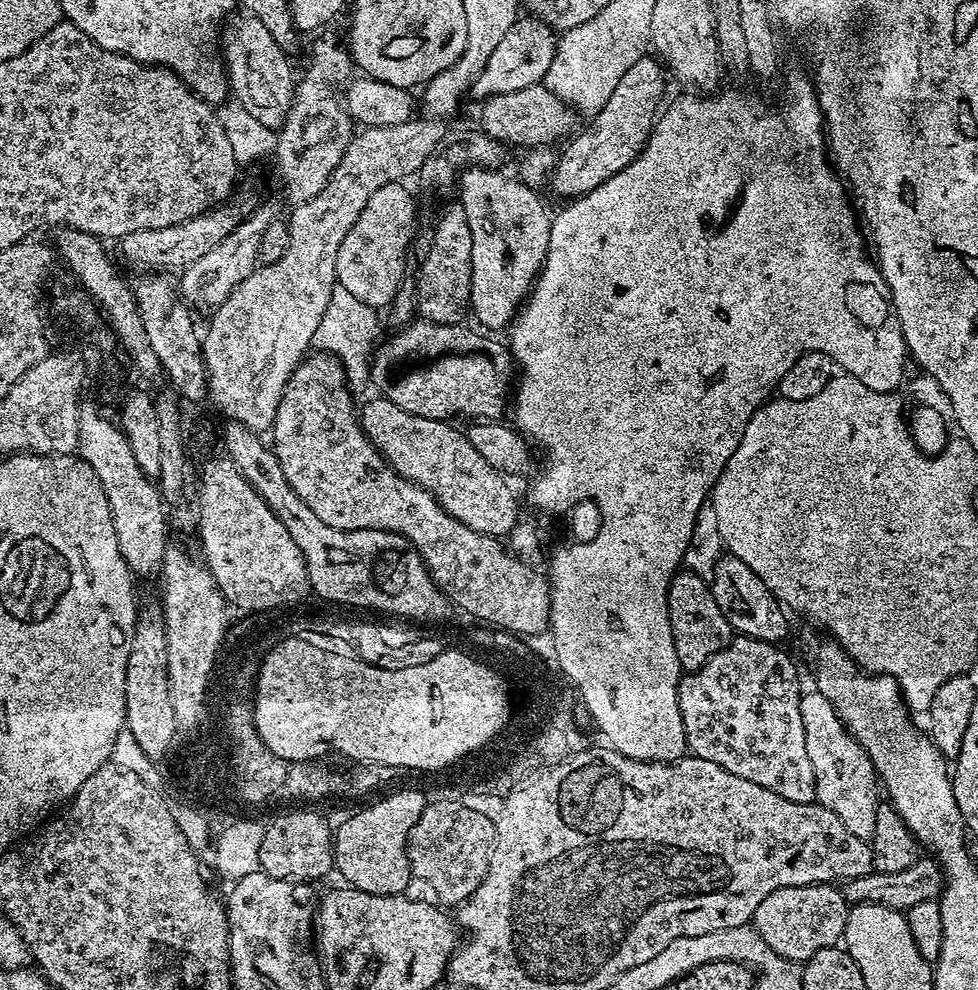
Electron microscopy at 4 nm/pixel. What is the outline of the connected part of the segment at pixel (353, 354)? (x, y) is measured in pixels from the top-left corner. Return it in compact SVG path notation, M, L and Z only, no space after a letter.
M336 284L326 304L326 311L319 319L317 329L314 330L311 345L317 351L327 352L340 361L349 389L356 394L366 391L371 385L371 354L377 339L375 338L378 330L377 316L379 316L377 309L359 301L341 284Z

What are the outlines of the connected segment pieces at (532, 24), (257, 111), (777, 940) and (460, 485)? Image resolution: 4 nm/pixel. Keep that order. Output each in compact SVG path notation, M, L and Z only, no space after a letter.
M530 16L517 17L505 37L494 46L486 66L469 88L469 95L482 102L496 93L510 93L513 90L522 90L528 85L541 83L549 72L557 43L557 33L546 20Z
M233 15L233 20L229 19L222 28L222 63L231 95L262 125L279 130L287 111L292 108L294 76L292 78L292 68L288 65L289 53L280 48L278 42L274 42L270 30L266 30L258 18L239 15Z
M835 883L786 886L762 898L762 906L758 906L754 917L754 927L778 955L793 962L806 962L818 954L818 950L835 948L843 941L849 907L843 891Z
M373 396L373 400L366 401L364 408L362 404L359 409L360 424L372 445L391 464L392 469L400 476L422 485L451 516L470 526L470 530L478 530L482 534L497 538L507 537L511 528L520 519L522 509L516 505L516 496L512 493L511 486L504 481L505 473L492 466L468 441L467 435L455 428L455 423L424 418L412 414L410 410L404 410L402 406L390 402L385 396Z

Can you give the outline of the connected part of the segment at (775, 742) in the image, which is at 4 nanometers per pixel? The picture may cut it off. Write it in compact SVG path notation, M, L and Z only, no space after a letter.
M737 635L697 672L681 675L678 706L682 710L687 751L691 755L718 762L718 766L730 770L730 774L758 782L758 786L766 786L766 790L774 790L774 794L782 794L782 798L790 802L811 804L816 800L816 779L810 754L806 754L806 730L802 730L800 676L795 662L782 649L764 640Z

